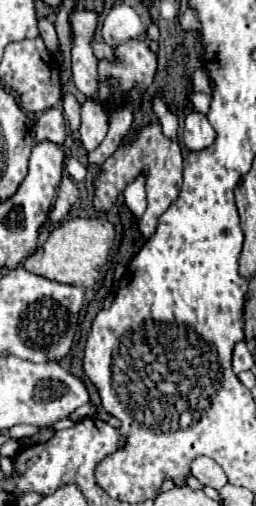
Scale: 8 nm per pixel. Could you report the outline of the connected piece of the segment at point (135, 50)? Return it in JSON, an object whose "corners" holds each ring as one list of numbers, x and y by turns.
{"corners":[[143,40,123,42,119,48,115,48,115,54,119,56,119,64,103,60,99,62,99,72,101,76,111,74,119,78,123,94,127,94,133,84,141,84,143,88,149,88,153,84,153,76,157,70,157,56]]}

